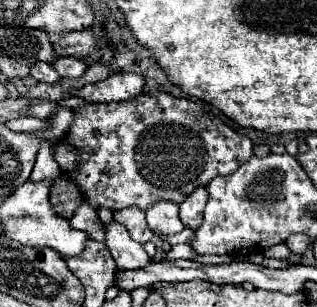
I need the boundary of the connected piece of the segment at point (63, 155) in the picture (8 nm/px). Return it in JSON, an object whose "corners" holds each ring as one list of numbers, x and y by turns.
{"corners":[[163,90,141,92,127,102,109,104,79,104,73,108,73,122,65,138,57,140,53,146,53,156,65,178,71,178,77,188,81,188,83,198,93,208,123,210,137,206,147,210,157,204,157,200,173,200,181,204,197,186,207,186,215,176,225,176,235,172,245,160,253,156,253,142,227,126,221,118,213,118,205,112,201,104,171,96]]}

